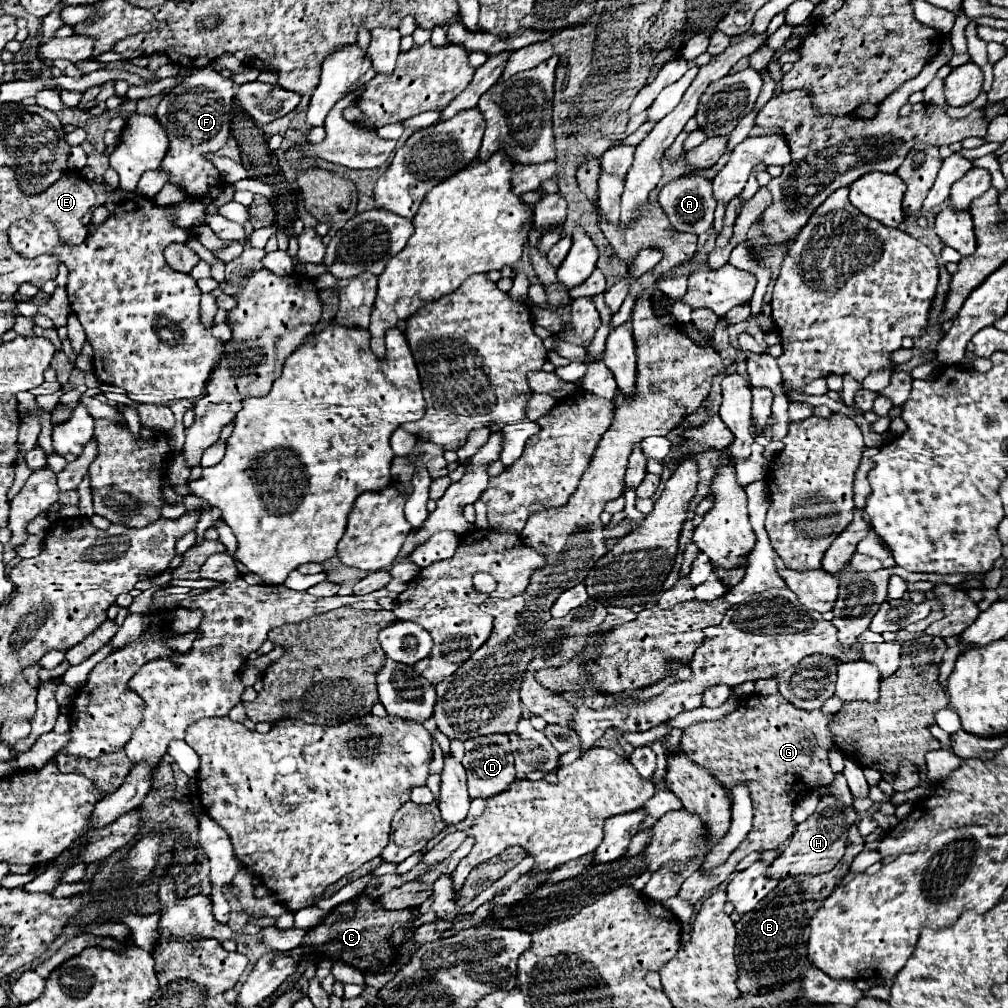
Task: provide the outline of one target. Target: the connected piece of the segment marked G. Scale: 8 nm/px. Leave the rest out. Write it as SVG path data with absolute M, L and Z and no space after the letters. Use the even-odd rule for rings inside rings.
M773 694L753 696L735 712L719 720L695 722L683 730L681 748L689 752L693 762L705 766L725 788L731 788L735 782L747 782L755 818L753 830L729 856L729 860L715 870L691 874L679 890L679 898L693 904L699 902L715 886L725 882L731 872L735 872L735 866L743 860L743 856L753 850L777 848L785 838L789 838L789 834L795 832L791 810L799 794L809 792L819 782L833 782L833 770L827 760L827 750L835 748L827 728L829 718L831 714L823 714L819 710L799 710L781 694ZM713 756L717 760L713 760Z

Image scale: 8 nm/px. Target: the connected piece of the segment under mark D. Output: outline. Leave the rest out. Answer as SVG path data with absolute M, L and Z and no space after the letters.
M501 736L501 742L495 742L495 744L489 744L489 746L479 746L475 750L465 752L463 766L467 768L467 788L469 788L471 798L495 796L495 794L507 790L509 784L515 778L513 754L511 754L511 748L509 748L509 744L503 736Z

